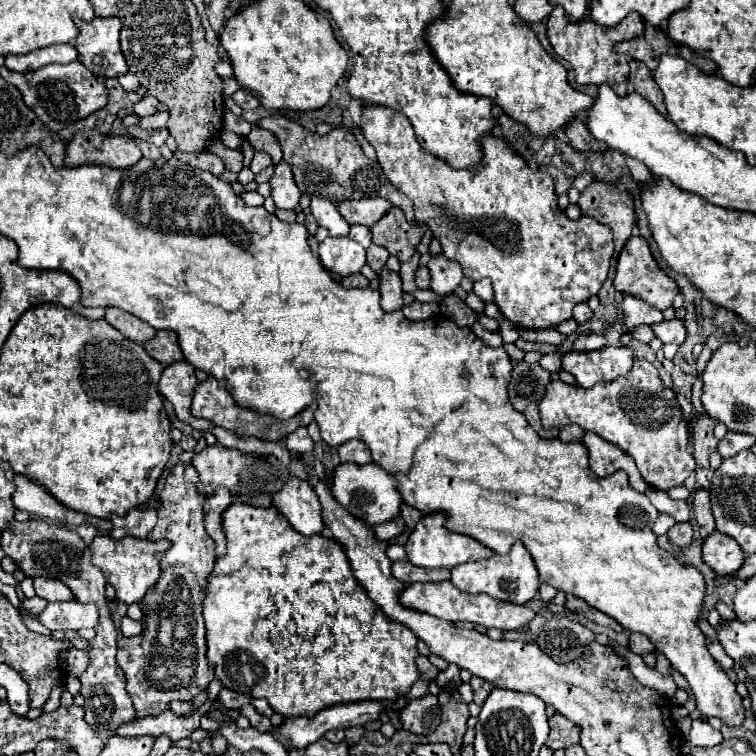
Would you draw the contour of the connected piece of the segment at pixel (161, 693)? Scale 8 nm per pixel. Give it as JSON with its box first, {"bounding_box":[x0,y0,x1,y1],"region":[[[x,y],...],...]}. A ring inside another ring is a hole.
{"bounding_box":[118,462,216,718],"region":[[[178,462],[166,478],[160,494],[158,522],[148,538],[166,538],[172,546],[160,562],[162,576],[158,584],[142,598],[142,634],[118,642],[118,666],[126,674],[136,718],[158,716],[174,700],[192,700],[214,680],[214,668],[206,660],[202,600],[206,596],[206,576],[214,568],[216,544],[204,530],[204,496],[196,490],[196,484],[198,472],[192,464]]]}

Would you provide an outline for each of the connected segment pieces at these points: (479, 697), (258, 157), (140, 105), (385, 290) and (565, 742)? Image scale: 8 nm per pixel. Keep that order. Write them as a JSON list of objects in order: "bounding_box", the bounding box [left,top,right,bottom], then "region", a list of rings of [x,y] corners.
[{"bounding_box":[470,678,494,706],"region":[[[472,678],[472,680],[470,680],[470,686],[472,686],[472,690],[474,690],[474,702],[476,702],[478,706],[484,704],[486,696],[488,696],[490,690],[494,688],[490,682],[486,682],[486,680],[482,680],[482,678]]]},{"bounding_box":[250,152,273,174],"region":[[[256,152],[252,158],[250,168],[252,168],[252,172],[254,172],[254,174],[259,174],[264,170],[264,168],[266,168],[266,166],[271,165],[273,165],[273,162],[268,154],[264,152]]]},{"bounding_box":[134,96,158,118],"region":[[[144,96],[140,102],[134,104],[134,114],[138,114],[140,118],[152,116],[156,112],[158,112],[158,100],[154,96]]]},{"bounding_box":[378,266,402,312],"region":[[[386,266],[378,274],[380,278],[380,306],[384,312],[394,312],[402,308],[402,280],[400,274],[390,272]]]},{"bounding_box":[546,714,580,750],"region":[[[554,714],[548,718],[548,724],[550,724],[550,736],[546,740],[546,746],[550,750],[560,750],[560,748],[566,750],[568,746],[580,742],[580,726],[570,720],[564,720],[564,716]]]}]

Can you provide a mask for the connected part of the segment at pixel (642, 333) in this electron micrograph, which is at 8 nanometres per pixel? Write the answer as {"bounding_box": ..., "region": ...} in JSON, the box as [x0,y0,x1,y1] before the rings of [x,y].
{"bounding_box":[630,326,654,344],"region":[[[638,326],[638,328],[634,328],[634,332],[630,330],[630,334],[632,334],[634,340],[640,340],[644,344],[648,344],[654,338],[654,332],[652,332],[650,326]]]}

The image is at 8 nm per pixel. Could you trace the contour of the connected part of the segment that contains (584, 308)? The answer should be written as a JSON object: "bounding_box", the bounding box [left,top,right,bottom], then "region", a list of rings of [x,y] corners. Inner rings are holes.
{"bounding_box":[574,302,592,324],"region":[[[582,302],[582,304],[576,304],[576,306],[574,306],[574,320],[576,320],[578,324],[588,322],[590,318],[592,318],[592,310],[588,308],[588,304],[586,304],[586,302]]]}

